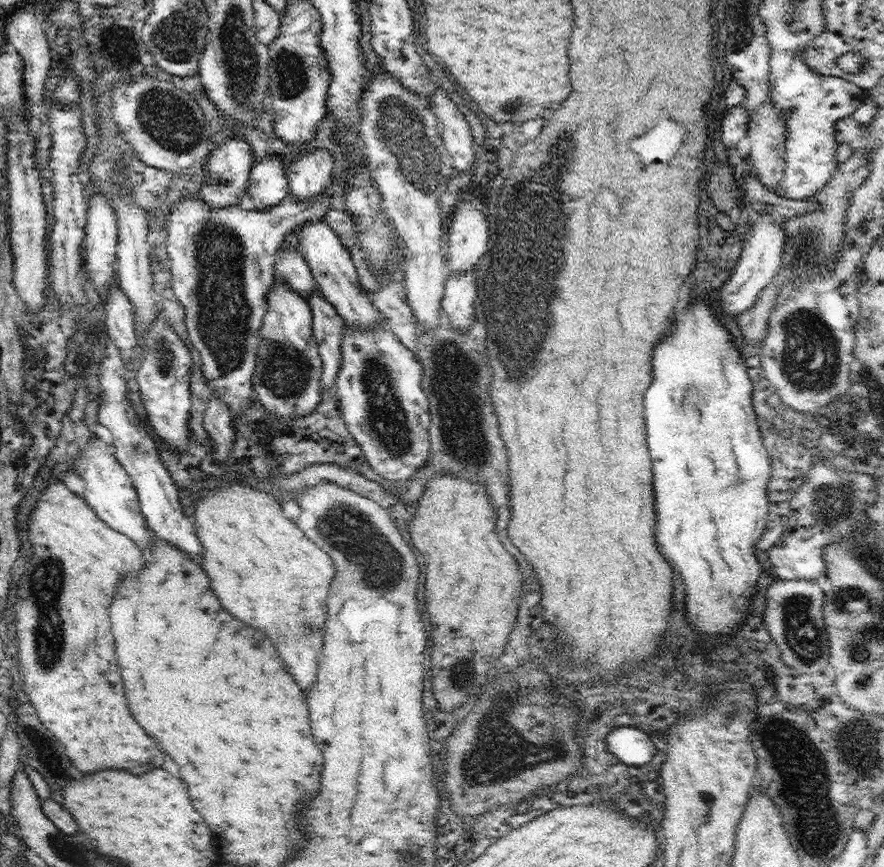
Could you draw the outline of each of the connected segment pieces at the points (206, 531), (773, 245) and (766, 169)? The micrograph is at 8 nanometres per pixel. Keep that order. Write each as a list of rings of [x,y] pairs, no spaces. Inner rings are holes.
[[[228,482],[226,488],[218,488],[216,492],[214,492],[214,490],[212,490],[212,492],[204,492],[204,490],[208,490],[208,488],[204,488],[202,484],[198,484],[198,488],[192,488],[194,491],[195,489],[198,490],[193,495],[194,514],[192,520],[196,528],[196,535],[198,535],[198,539],[200,539],[200,543],[202,543],[202,556],[200,558],[202,558],[204,564],[202,564],[202,562],[199,563],[201,566],[204,566],[204,570],[208,578],[210,578],[210,582],[212,582],[212,590],[216,592],[218,600],[222,602],[222,606],[224,606],[234,618],[238,618],[240,622],[244,622],[244,624],[248,624],[248,626],[254,626],[254,628],[258,628],[260,632],[264,632],[264,636],[266,636],[266,638],[274,644],[274,648],[278,650],[278,654],[280,654],[282,662],[286,664],[286,670],[292,674],[294,682],[298,682],[298,686],[302,686],[304,692],[310,692],[310,688],[314,686],[314,682],[316,682],[319,664],[318,658],[320,652],[322,652],[322,646],[324,646],[325,624],[327,619],[326,594],[328,594],[328,590],[330,590],[330,584],[335,574],[332,558],[328,558],[328,554],[320,549],[315,542],[312,542],[302,530],[300,530],[300,527],[298,527],[294,520],[292,521],[290,518],[286,518],[287,516],[280,507],[278,498],[272,498],[270,492],[258,492],[256,486],[248,488],[248,483],[244,484],[244,482]]]
[[[760,210],[751,222],[750,236],[745,241],[740,260],[736,263],[734,273],[720,289],[718,296],[718,304],[722,312],[730,317],[737,318],[742,312],[752,308],[760,298],[762,289],[767,288],[768,284],[778,276],[783,266],[782,253],[790,241],[786,240],[786,232],[782,230],[782,219],[776,219],[770,212]]]
[[[772,102],[758,108],[749,120],[747,137],[751,143],[749,158],[753,170],[761,184],[774,193],[786,166],[786,122]]]

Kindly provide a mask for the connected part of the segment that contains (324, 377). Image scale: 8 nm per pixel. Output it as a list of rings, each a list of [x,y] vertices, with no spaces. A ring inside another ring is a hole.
[[[314,288],[307,300],[313,313],[312,331],[323,372],[320,379],[321,388],[335,392],[335,384],[342,367],[341,345],[345,332],[345,321],[336,310],[322,297],[320,290]]]

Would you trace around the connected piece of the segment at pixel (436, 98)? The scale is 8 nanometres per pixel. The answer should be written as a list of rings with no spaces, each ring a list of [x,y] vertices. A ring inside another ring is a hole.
[[[444,90],[432,94],[432,109],[437,116],[441,137],[452,157],[455,172],[464,172],[476,167],[475,146],[468,120]]]

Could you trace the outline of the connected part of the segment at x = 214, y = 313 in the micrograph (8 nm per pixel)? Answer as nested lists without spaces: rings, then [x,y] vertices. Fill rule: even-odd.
[[[324,190],[322,196],[312,200],[296,200],[288,194],[278,206],[270,210],[243,210],[240,204],[230,208],[212,208],[200,196],[180,200],[174,204],[163,224],[166,235],[171,272],[171,289],[186,311],[186,332],[188,340],[200,354],[203,378],[214,386],[213,396],[218,396],[226,408],[230,408],[232,418],[244,414],[250,406],[250,400],[257,398],[252,378],[258,363],[258,344],[266,312],[267,296],[277,275],[275,262],[278,248],[293,231],[308,221],[320,219],[328,209],[330,190]]]

